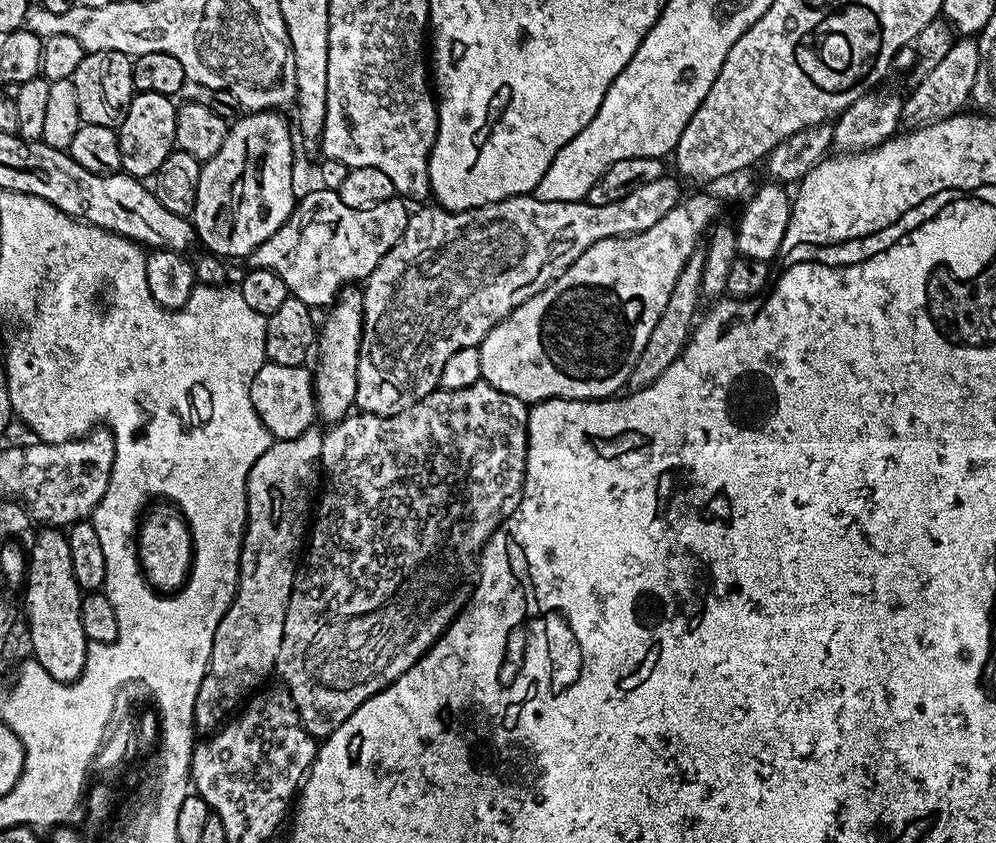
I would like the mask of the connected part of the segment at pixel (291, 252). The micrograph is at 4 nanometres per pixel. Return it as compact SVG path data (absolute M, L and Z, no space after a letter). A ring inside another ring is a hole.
M316 186L313 192L299 197L290 218L262 242L246 257L248 268L265 268L274 270L282 282L286 282L289 293L306 302L313 310L327 309L339 297L345 288L357 282L367 281L368 275L382 262L382 258L402 238L406 230L406 222L410 215L410 208L403 199L393 198L386 202L378 202L369 208L355 208L346 206L342 202L339 191Z

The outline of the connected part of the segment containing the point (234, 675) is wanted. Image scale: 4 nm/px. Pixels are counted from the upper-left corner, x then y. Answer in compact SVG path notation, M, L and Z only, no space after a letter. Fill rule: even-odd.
M316 426L293 440L275 441L250 470L248 524L244 528L240 551L236 596L222 622L218 622L218 630L214 630L210 662L194 702L194 722L201 733L217 731L218 725L241 707L245 697L255 693L268 675L273 675L278 646L282 646L286 606L298 571L297 561L292 559L296 551L298 556L305 543L310 513L314 508L314 493L322 480L318 465L323 441L324 432Z

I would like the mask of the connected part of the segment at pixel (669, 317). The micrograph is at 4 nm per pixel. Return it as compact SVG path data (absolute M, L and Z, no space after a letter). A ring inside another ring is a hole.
M697 250L686 262L684 272L678 278L674 290L670 294L670 302L666 302L666 310L662 310L662 318L658 318L658 326L650 333L650 339L642 349L638 362L630 370L630 378L627 387L634 392L640 392L646 386L650 386L682 354L682 350L688 345L688 339L692 336L692 329L698 320L702 301L702 272L704 270L704 252Z

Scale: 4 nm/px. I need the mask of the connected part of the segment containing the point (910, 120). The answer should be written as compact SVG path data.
M972 38L957 39L950 54L946 54L946 58L942 58L942 62L938 62L938 66L930 70L930 74L926 74L926 78L919 86L907 93L902 110L903 127L908 130L923 128L926 124L936 124L939 120L957 115L963 109L960 107L971 101L979 61L979 43Z

